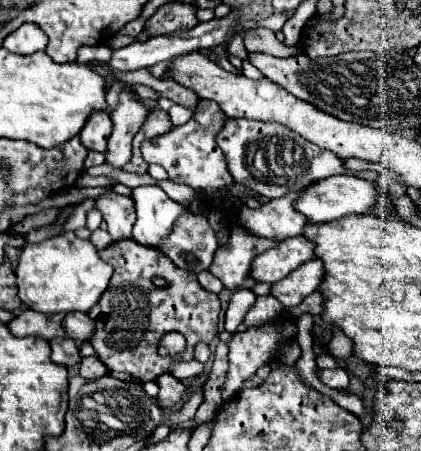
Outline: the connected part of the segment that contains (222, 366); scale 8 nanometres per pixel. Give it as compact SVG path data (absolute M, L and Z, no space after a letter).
M219 342L216 347L216 355L214 355L214 365L212 371L208 375L208 381L204 383L204 401L196 411L196 425L190 429L194 431L204 423L206 419L212 417L212 413L216 413L222 405L222 389L224 389L224 381L226 381L226 373L228 373L228 345Z

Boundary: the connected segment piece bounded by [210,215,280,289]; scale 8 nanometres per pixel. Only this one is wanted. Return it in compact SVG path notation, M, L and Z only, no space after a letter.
M236 215L226 217L232 227L228 233L228 241L220 245L214 255L210 273L214 273L226 289L236 289L250 277L252 261L256 259L256 255L280 245L280 241L256 239L254 235L248 235L248 231L240 231L240 227L236 227Z

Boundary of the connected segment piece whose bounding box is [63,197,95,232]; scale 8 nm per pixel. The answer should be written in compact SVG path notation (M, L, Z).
M86 198L84 201L74 210L72 215L68 218L64 225L64 231L75 231L79 228L83 228L86 226L86 214L87 212L94 208L95 199L94 198Z

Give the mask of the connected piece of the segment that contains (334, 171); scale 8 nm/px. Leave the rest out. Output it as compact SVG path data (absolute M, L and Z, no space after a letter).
M228 119L224 129L218 133L216 143L224 151L228 171L232 173L234 181L268 199L282 197L292 189L302 189L320 179L344 173L342 161L332 155L332 151L320 149L280 123Z

